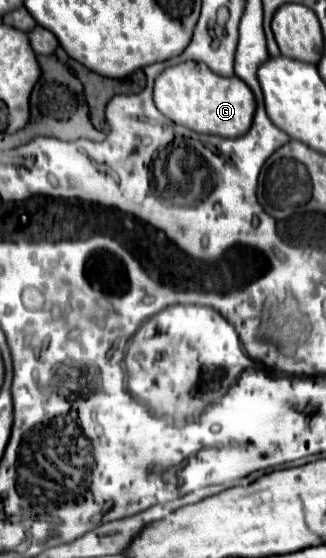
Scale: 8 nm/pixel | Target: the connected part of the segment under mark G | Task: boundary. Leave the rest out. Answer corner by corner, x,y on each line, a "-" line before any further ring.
183,62
165,68
155,80
155,106
175,124
181,124
199,134
217,134
223,138
243,136
255,116
255,96
251,88
237,76
223,78
211,72
203,62

